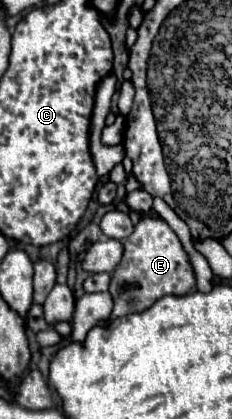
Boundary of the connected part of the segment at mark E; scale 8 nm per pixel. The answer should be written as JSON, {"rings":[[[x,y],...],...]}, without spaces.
{"rings":[[[142,217],[140,223],[134,227],[134,233],[128,235],[122,245],[124,255],[120,259],[120,265],[112,271],[108,287],[114,301],[114,309],[108,319],[98,321],[100,327],[106,327],[116,317],[146,311],[146,307],[152,307],[158,299],[162,299],[162,295],[186,295],[196,283],[190,259],[182,249],[180,239],[164,219]]]}

